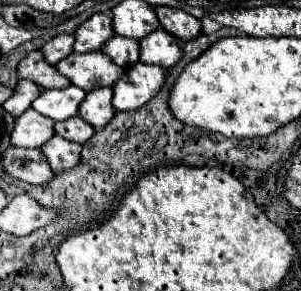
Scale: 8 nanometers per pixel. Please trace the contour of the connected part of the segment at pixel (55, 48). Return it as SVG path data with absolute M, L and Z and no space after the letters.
M57 34L49 42L41 46L41 54L49 64L57 64L61 58L73 52L73 36L71 34Z

